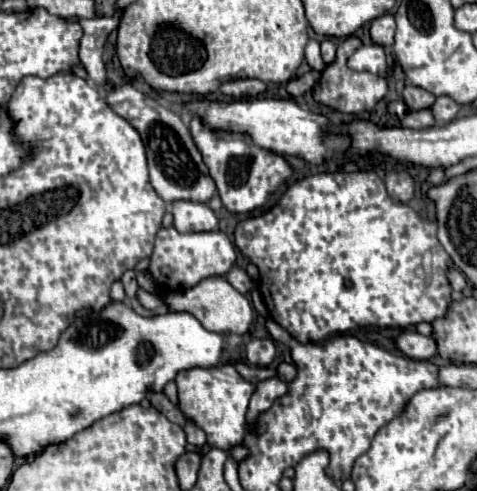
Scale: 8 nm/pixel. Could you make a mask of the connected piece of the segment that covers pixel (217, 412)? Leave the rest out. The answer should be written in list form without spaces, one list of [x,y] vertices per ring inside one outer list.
[[[218,363],[214,367],[192,367],[180,371],[174,381],[178,385],[178,399],[182,413],[204,429],[210,447],[228,451],[232,445],[244,441],[244,417],[248,401],[256,391],[256,385],[244,379],[234,369],[234,365]]]

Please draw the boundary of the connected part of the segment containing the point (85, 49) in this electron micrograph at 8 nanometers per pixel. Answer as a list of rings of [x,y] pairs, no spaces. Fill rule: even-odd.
[[[118,15],[104,19],[84,19],[84,17],[67,18],[68,22],[78,22],[84,35],[80,39],[80,63],[86,67],[88,77],[96,81],[98,87],[108,89],[112,83],[106,77],[106,69],[102,63],[102,49],[108,39],[108,33],[118,27]]]

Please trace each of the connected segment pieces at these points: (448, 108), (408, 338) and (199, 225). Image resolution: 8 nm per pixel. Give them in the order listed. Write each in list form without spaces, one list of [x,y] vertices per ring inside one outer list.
[[[438,97],[430,111],[434,113],[436,123],[446,123],[446,121],[452,121],[458,115],[460,105],[454,99],[450,99],[450,97]]]
[[[414,329],[402,331],[398,337],[398,349],[408,355],[410,359],[420,359],[420,361],[428,361],[438,353],[438,345],[432,337],[424,337]]]
[[[174,201],[172,203],[174,227],[180,233],[196,233],[196,231],[214,231],[218,229],[218,217],[206,203],[194,201]]]

